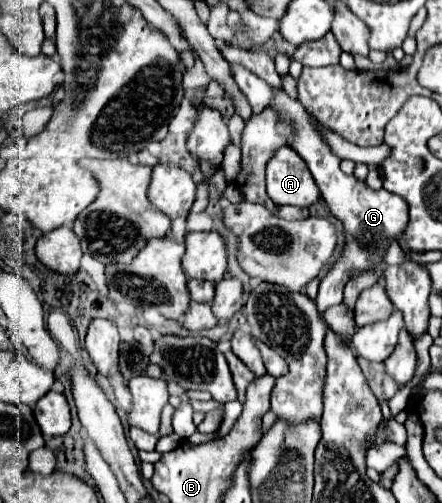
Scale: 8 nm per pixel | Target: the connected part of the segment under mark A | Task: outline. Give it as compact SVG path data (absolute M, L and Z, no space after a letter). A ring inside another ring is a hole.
M286 145L268 161L266 187L270 199L278 205L310 207L320 199L320 191L312 173L306 169L306 163Z

